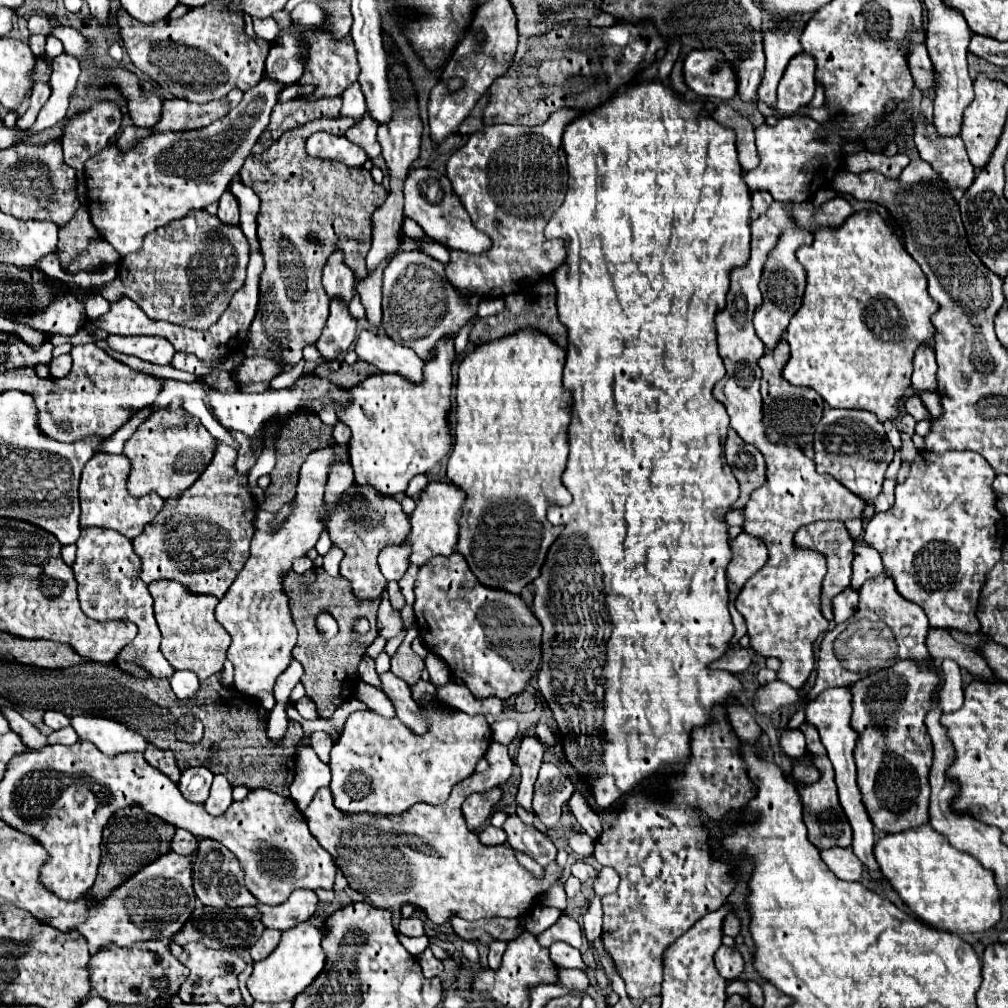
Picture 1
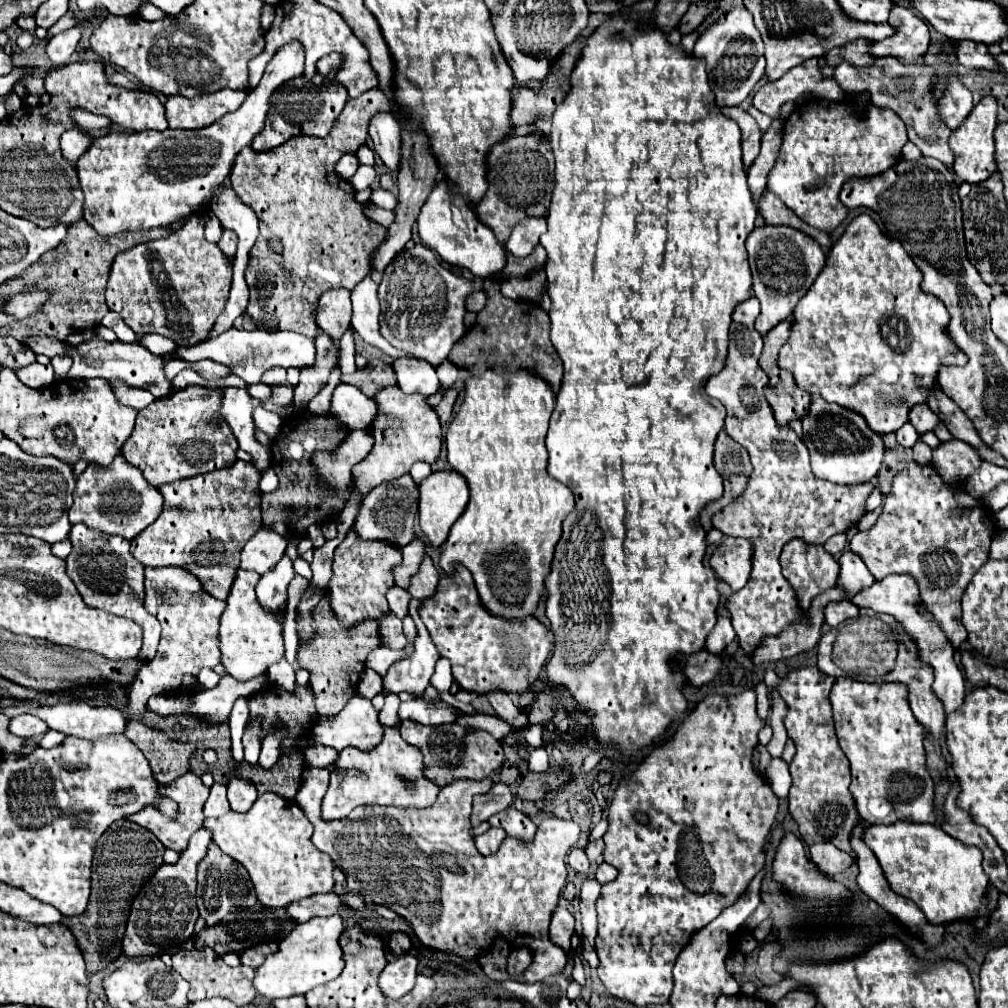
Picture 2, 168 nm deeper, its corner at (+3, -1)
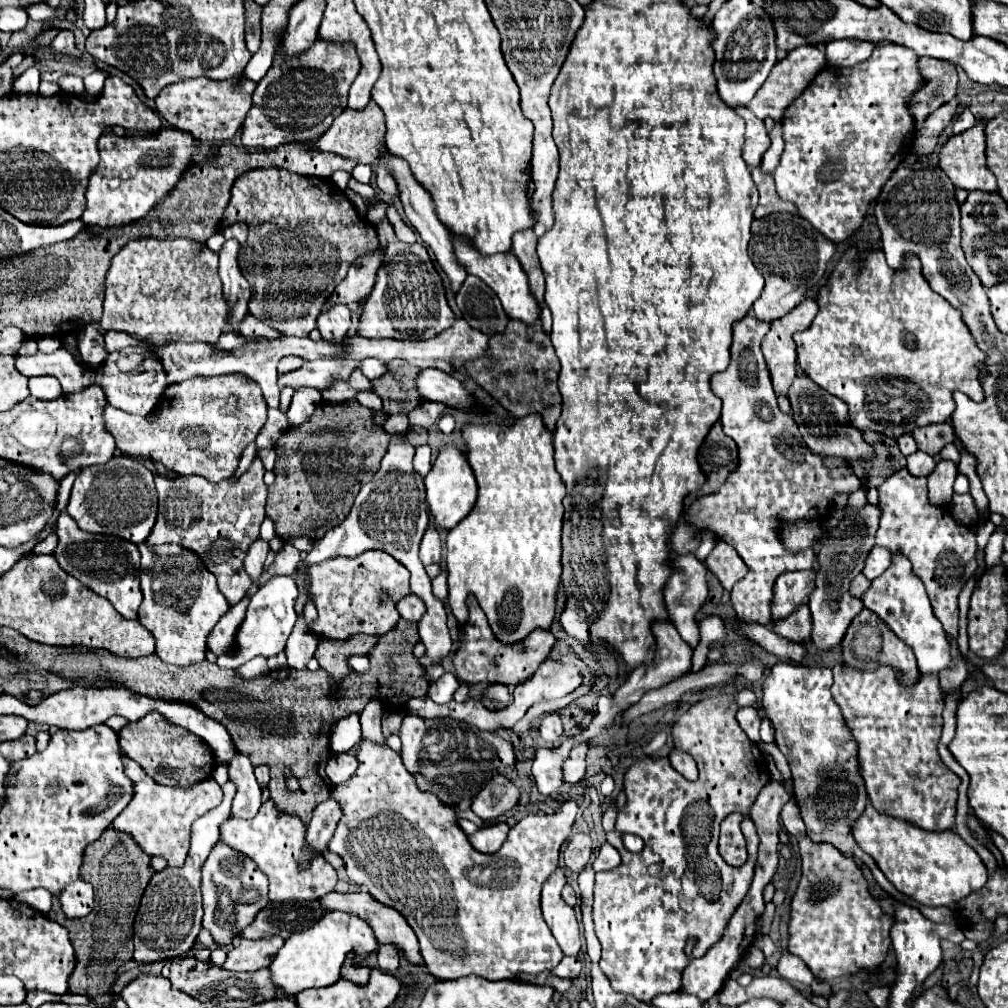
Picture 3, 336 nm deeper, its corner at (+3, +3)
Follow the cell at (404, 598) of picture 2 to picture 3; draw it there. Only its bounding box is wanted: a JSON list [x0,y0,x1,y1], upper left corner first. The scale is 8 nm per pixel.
[397,595,425,621]

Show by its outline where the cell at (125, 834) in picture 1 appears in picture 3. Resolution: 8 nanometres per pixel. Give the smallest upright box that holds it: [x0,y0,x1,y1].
[47,827,153,999]

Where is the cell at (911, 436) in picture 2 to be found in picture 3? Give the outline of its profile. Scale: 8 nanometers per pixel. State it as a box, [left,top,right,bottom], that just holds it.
[897,435,917,457]

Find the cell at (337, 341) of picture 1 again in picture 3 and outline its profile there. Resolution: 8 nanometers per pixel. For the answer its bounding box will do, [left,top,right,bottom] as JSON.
[287,389,321,427]

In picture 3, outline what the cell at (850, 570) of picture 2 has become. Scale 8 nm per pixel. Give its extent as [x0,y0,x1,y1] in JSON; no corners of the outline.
[863,547,891,579]

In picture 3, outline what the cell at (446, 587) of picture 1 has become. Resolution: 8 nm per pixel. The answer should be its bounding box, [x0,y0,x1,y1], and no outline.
[453,597,555,685]

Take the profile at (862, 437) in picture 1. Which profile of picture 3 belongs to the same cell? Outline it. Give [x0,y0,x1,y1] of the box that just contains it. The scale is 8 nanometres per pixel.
[787,373,873,459]

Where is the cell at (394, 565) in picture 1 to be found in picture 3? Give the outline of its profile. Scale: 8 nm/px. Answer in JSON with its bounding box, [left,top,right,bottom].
[419,527,443,565]

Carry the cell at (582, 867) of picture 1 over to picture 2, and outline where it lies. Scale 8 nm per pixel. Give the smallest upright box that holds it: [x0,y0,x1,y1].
[569,851,589,873]

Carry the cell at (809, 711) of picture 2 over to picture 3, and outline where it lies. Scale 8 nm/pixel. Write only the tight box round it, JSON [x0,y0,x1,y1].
[761,661,879,875]

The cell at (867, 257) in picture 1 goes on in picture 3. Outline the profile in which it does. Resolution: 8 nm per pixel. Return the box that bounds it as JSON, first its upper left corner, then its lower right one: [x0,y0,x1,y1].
[793,249,987,439]

